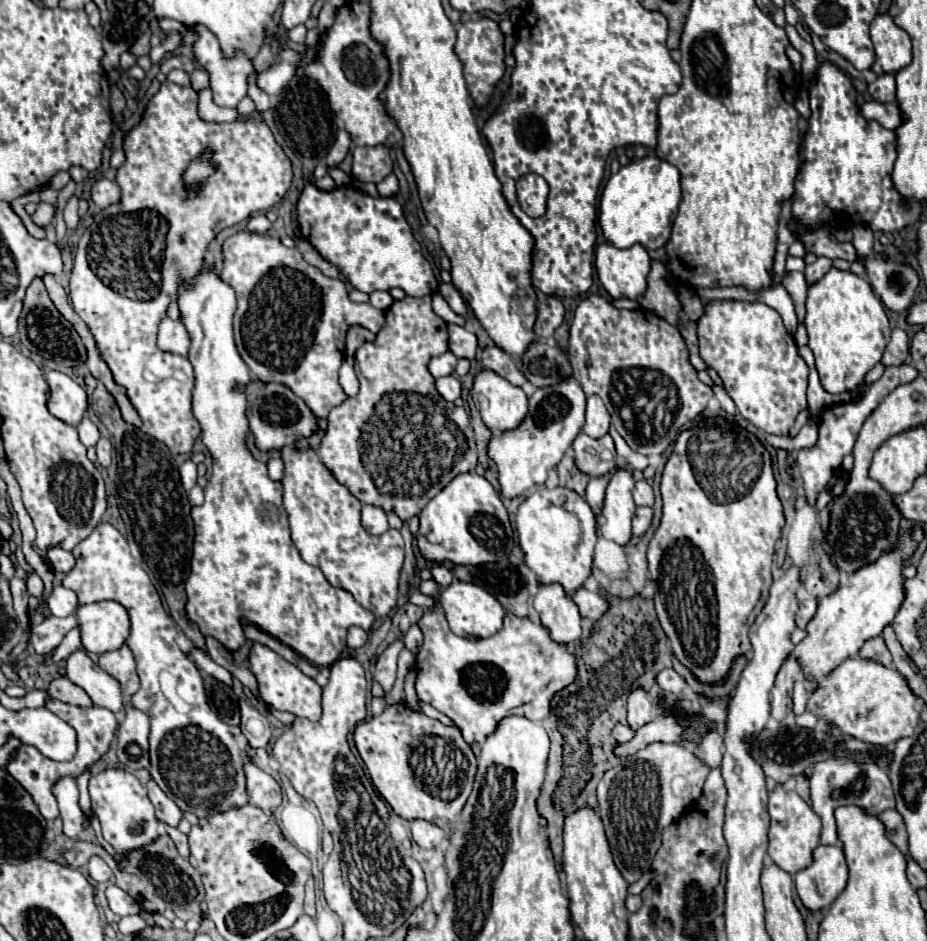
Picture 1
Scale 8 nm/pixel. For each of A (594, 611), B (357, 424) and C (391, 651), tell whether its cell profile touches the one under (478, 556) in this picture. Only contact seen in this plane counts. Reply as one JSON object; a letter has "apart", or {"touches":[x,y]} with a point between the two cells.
{"A":"apart","B":{"touches":[444,487]},"C":"apart"}

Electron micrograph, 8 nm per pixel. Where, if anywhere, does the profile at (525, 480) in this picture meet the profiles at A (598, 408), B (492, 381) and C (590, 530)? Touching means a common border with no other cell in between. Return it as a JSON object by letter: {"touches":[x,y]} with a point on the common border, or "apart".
{"A":{"touches":[585,414]},"B":{"touches":[518,422]},"C":{"touches":[532,489]}}

